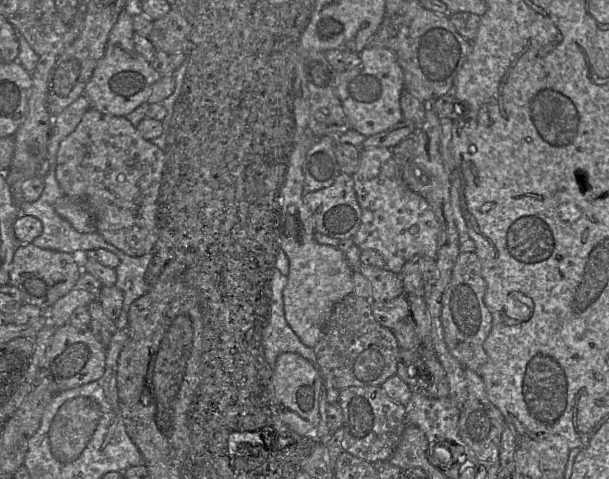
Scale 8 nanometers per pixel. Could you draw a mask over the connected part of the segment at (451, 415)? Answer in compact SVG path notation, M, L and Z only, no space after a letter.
M413 391L405 407L407 424L417 426L426 436L428 444L466 445L459 436L458 423L461 409L447 396L430 398Z

